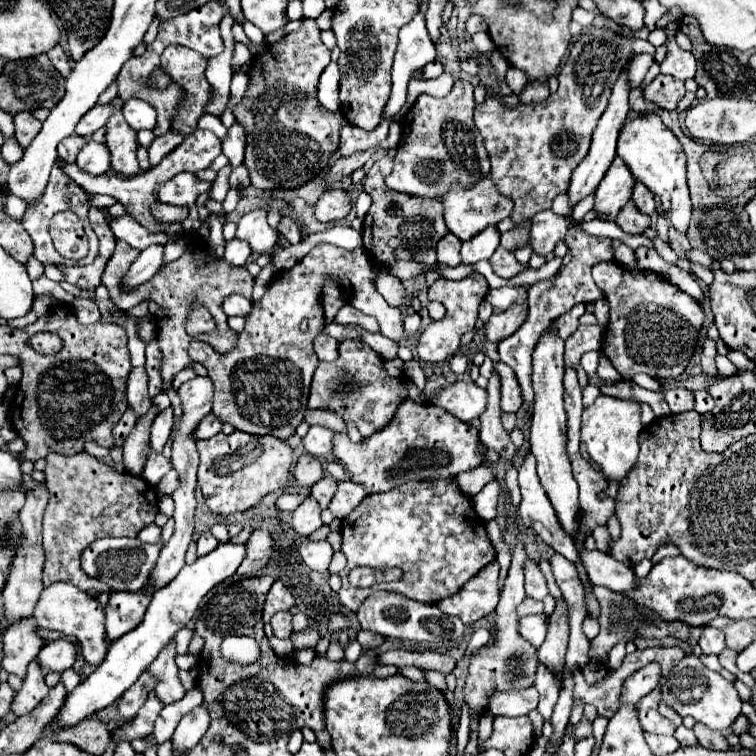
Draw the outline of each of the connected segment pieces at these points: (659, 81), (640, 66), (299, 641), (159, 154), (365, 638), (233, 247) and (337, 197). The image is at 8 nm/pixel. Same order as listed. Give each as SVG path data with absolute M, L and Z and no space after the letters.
M659 74L653 82L649 82L645 86L645 98L655 102L657 106L665 108L665 110L675 110L679 100L685 96L685 86L681 80L673 78L673 76L665 76Z
M637 54L637 56L633 56L633 60L629 64L631 86L639 86L643 82L643 78L645 78L651 62L653 62L653 56L649 56L649 54Z
M307 628L303 630L301 634L291 634L291 640L295 642L295 648L305 648L305 646L315 646L317 640L319 640L319 634L317 634L317 628Z
M167 132L167 134L163 134L163 136L157 136L157 138L151 142L151 146L147 148L147 152L149 152L149 162L151 162L151 164L161 162L161 158L163 158L167 152L171 152L173 148L177 148L177 146L181 144L181 140L183 140L183 136L177 136L177 134L173 134L173 132Z
M361 630L361 632L357 634L357 642L363 646L363 650L375 650L375 648L383 646L385 638L383 638L383 636L377 636L377 634L373 634L373 632Z
M231 240L225 244L225 262L227 264L233 264L233 266L243 266L247 260L249 260L251 252L249 252L249 246L243 242L243 240Z
M325 190L315 206L315 218L319 222L343 220L351 210L351 200L345 190Z

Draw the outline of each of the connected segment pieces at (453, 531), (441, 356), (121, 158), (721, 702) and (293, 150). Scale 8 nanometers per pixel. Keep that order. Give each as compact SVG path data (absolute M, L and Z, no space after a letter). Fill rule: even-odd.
M455 478L407 482L389 492L367 496L347 520L343 520L341 536L347 566L339 574L343 580L339 602L351 612L357 612L365 598L380 590L399 592L417 602L437 604L439 600L457 594L475 572L495 560L495 548L487 538L485 522L475 516L471 500L461 494ZM357 566L377 570L399 566L405 574L399 582L377 583L373 588L353 588L347 574Z
M471 272L467 278L459 280L459 282L453 282L453 280L447 280L447 278L437 278L431 286L429 286L429 300L437 300L441 302L445 308L447 308L447 314L443 320L439 322L433 322L429 324L421 336L419 336L419 344L417 344L417 354L423 362L431 362L431 364L437 364L437 362L443 362L447 358L451 358L457 350L459 350L459 342L461 342L461 336L469 330L475 328L475 320L477 320L477 308L479 308L479 302L485 298L489 290L489 284L487 280L479 274L479 272Z
M117 112L113 118L109 118L107 128L107 148L111 152L111 168L117 174L123 176L135 176L141 168L135 158L137 150L137 134L129 124L125 124L125 118L121 112Z
M685 656L677 666L667 674L665 684L661 684L661 702L673 708L681 716L693 716L697 722L713 730L727 730L735 718L741 714L741 698L735 686L725 680L721 674L707 670L697 656Z
M305 20L305 24L297 30L297 32L291 32L291 34L287 34L283 40L279 40L279 42L275 42L275 44L271 44L271 46L267 46L267 50L263 52L263 54L259 54L259 56L255 56L253 58L253 62L251 62L251 70L249 70L249 86L247 86L247 90L245 90L245 96L241 98L241 102L239 104L235 104L233 106L233 114L235 114L235 118L237 118L237 122L245 128L245 132L247 132L247 150L245 150L245 168L249 170L249 176L251 176L251 184L255 186L255 188L259 188L259 190L277 190L277 188L297 188L297 186L301 186L301 184L305 184L307 180L311 180L311 178L315 178L327 164L329 164L329 158L331 158L331 154L337 150L337 146L339 146L339 130L347 124L347 120L345 120L345 116L341 114L341 112L329 112L327 108L323 108L321 106L321 102L317 100L317 82L319 82L319 76L321 76L321 72L327 68L327 64L331 62L331 52L329 52L329 48L321 42L321 30L319 30L319 26L317 26L317 22L315 20Z

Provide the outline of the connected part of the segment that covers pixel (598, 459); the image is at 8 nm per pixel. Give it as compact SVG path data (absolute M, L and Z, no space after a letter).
M601 394L589 408L583 410L581 444L585 446L585 454L589 456L589 462L609 482L621 482L635 466L639 456L639 442L637 442L639 432L641 432L639 402L635 400L619 400Z

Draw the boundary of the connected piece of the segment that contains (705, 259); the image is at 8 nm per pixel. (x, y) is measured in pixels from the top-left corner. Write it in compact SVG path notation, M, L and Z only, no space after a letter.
M691 250L689 260L695 262L695 264L701 264L707 270L711 270L711 266L713 266L713 258L707 252L701 252L701 250Z

